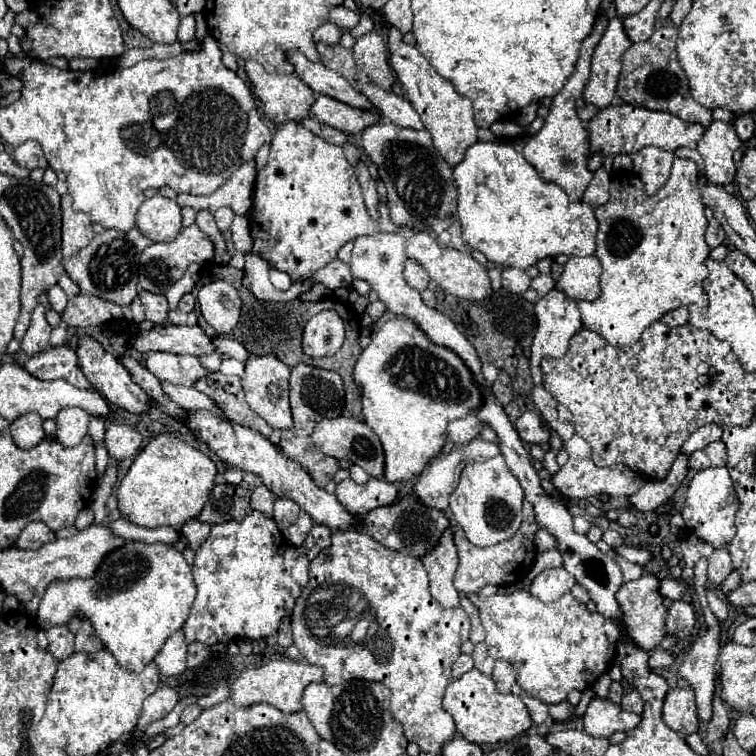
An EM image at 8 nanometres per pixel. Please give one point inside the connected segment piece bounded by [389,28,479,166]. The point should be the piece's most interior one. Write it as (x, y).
(446, 114)

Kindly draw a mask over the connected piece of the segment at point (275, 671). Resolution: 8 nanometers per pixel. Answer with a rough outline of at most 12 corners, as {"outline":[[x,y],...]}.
{"outline":[[271,660],[241,672],[235,706],[267,702],[301,710],[307,684],[323,668],[307,660]]}

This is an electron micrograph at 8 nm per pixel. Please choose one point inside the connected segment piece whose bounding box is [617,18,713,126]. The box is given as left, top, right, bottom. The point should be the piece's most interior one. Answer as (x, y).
(651, 77)

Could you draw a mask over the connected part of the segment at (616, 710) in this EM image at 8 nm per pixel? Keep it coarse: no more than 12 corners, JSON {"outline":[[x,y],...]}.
{"outline":[[593,698],[583,714],[585,732],[609,738],[629,732],[641,716],[605,698]]}

